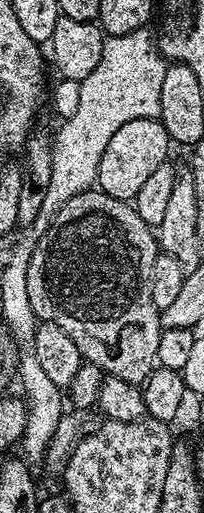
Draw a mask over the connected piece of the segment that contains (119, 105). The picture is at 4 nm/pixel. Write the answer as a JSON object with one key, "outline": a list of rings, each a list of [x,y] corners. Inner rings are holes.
{"outline":[[[144,28],[134,30],[128,34],[112,34],[104,37],[101,60],[93,72],[84,82],[79,83],[80,100],[77,112],[73,116],[62,119],[59,135],[54,135],[51,151],[53,152],[53,177],[49,180],[49,192],[45,192],[45,204],[41,204],[41,212],[32,226],[26,227],[22,235],[27,238],[27,246],[37,246],[35,238],[41,240],[49,228],[51,218],[73,196],[83,194],[96,185],[98,165],[109,145],[109,140],[116,135],[119,128],[124,127],[129,120],[145,120],[146,118],[159,118],[161,112],[161,84],[164,83],[165,72],[169,65],[168,59],[159,52],[156,39],[152,31]]]}

